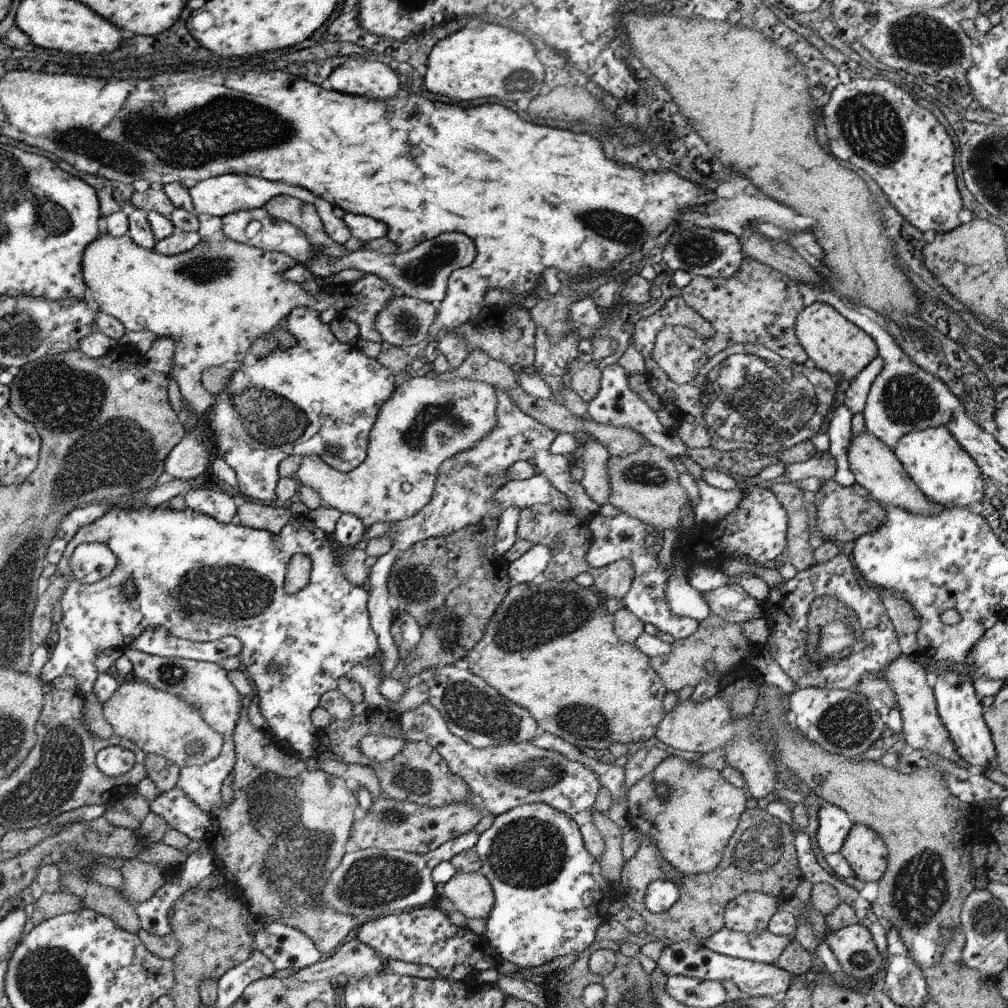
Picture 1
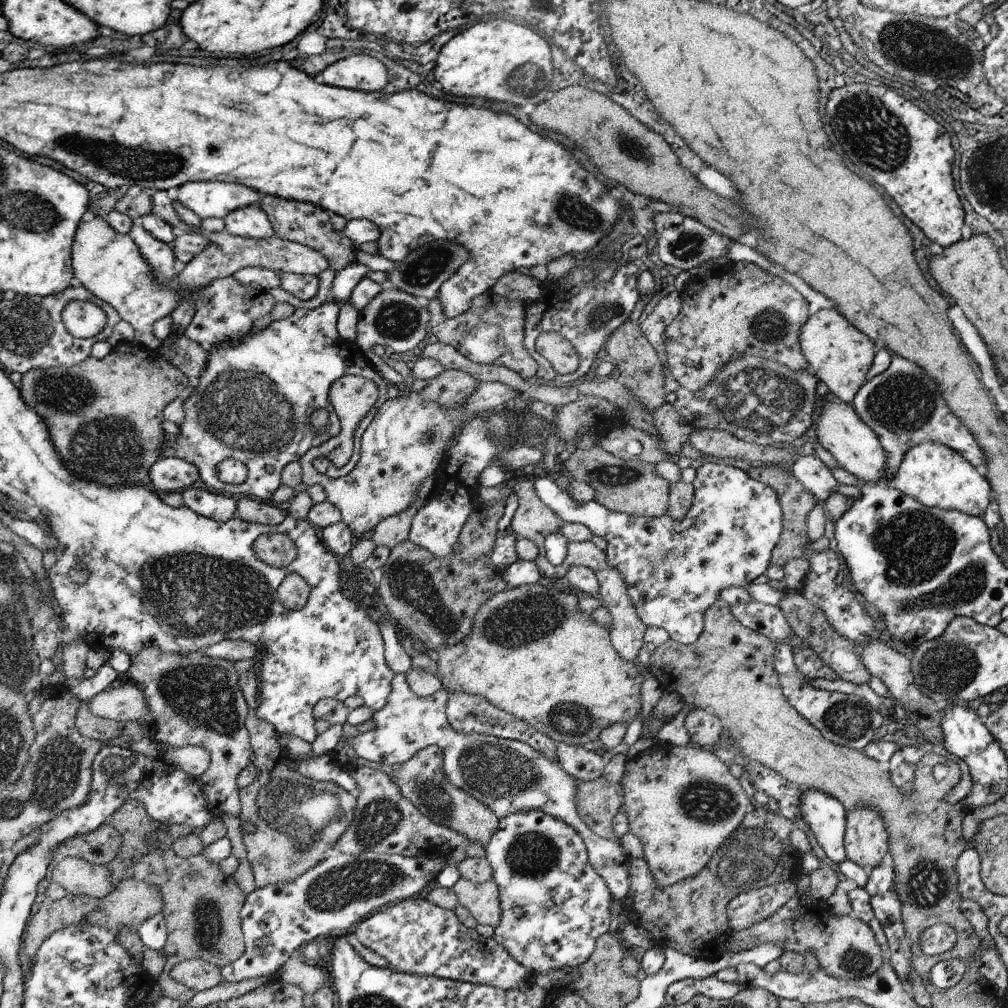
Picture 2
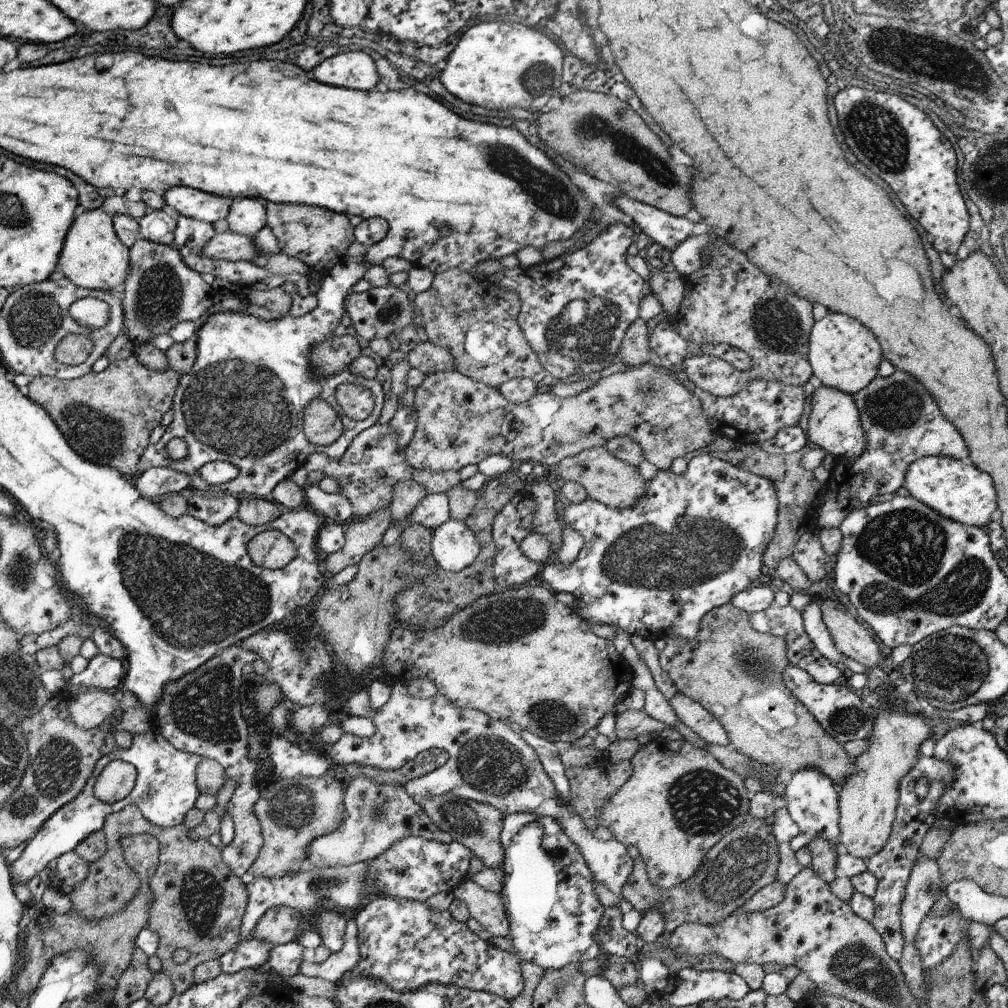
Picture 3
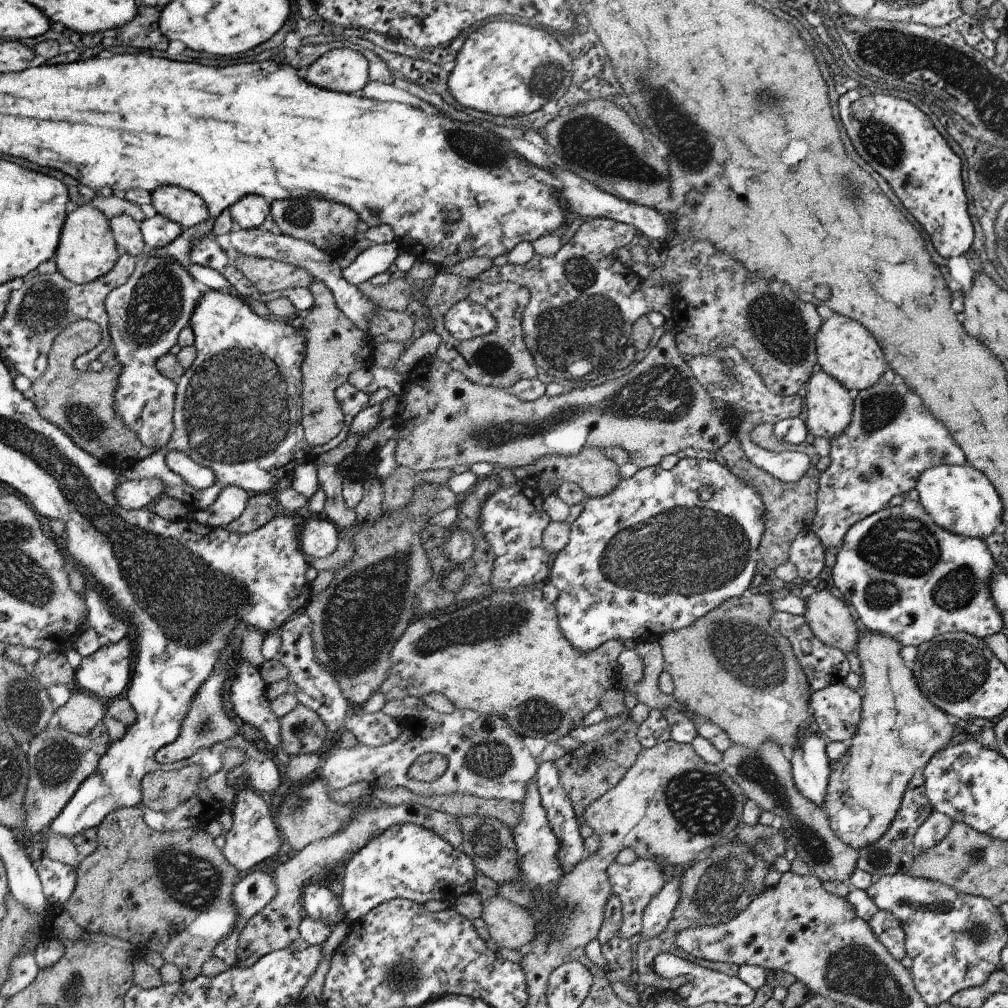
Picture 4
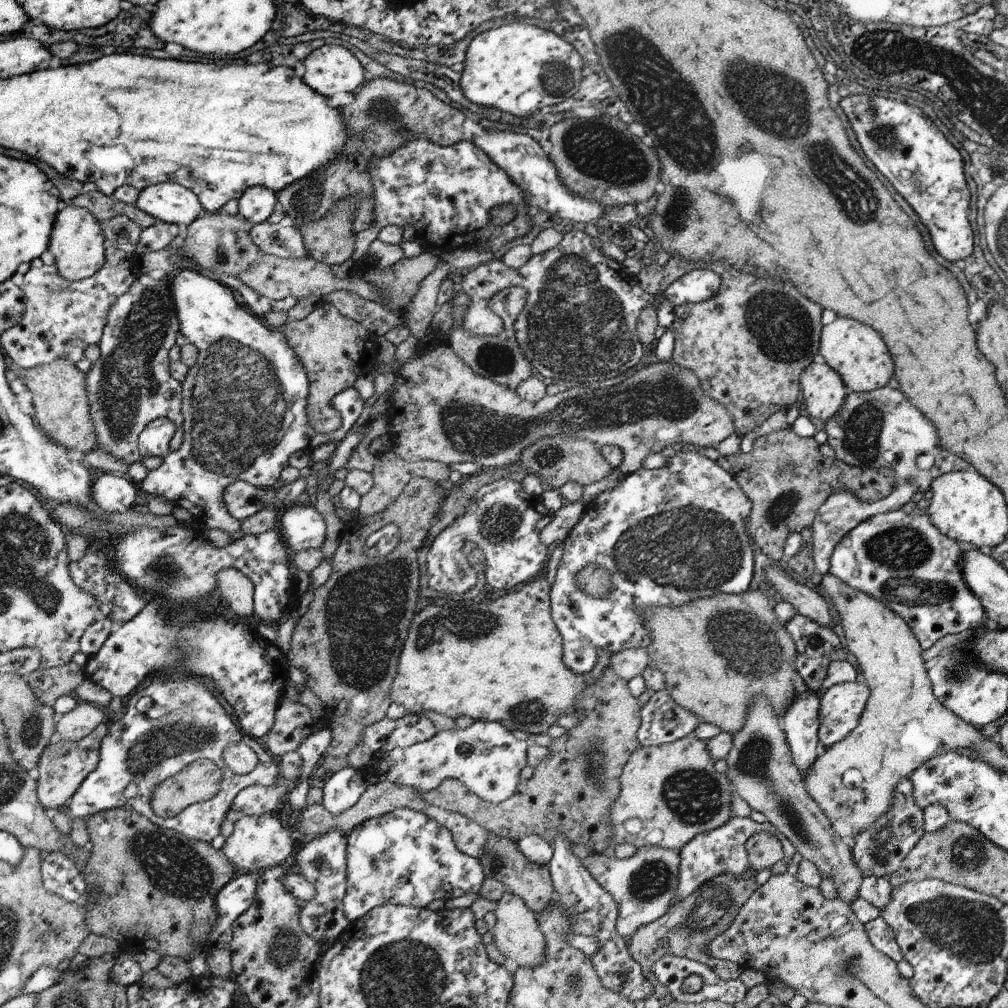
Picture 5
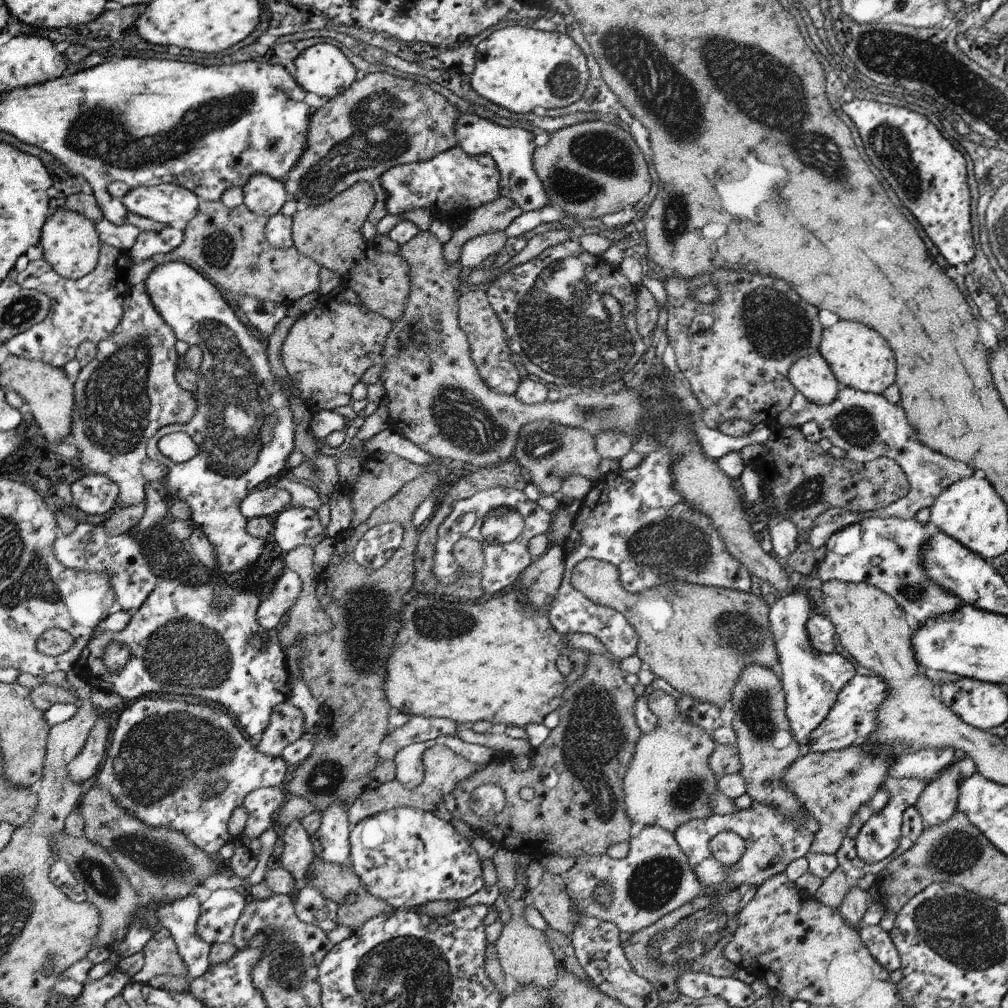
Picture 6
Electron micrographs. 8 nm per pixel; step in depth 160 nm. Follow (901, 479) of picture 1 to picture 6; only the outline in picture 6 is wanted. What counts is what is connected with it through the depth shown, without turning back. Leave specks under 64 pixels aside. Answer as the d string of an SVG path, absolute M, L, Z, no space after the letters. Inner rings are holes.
M819 351L799 358L787 375L793 387L816 405L832 403L842 387Z

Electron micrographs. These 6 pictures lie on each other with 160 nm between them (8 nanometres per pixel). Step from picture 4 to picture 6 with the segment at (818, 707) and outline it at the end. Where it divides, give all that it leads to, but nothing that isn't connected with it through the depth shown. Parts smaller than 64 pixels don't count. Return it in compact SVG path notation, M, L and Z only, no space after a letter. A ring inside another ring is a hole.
M860 674L854 675L839 692L836 704L833 705L828 716L808 735L807 743L805 744L808 752L804 752L801 756L818 751L821 753L839 751L858 742L866 741L867 737L877 729L877 712L881 704L884 704L888 695L889 686L881 676L876 674L869 676Z

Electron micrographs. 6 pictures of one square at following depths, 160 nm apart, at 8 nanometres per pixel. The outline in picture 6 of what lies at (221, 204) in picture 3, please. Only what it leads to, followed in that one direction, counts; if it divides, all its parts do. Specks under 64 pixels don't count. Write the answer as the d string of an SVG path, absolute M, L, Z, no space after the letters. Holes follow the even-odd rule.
M160 183L150 187L146 185L131 187L131 189L122 196L121 201L128 212L152 219L167 226L178 219L186 220L186 222L190 223L197 215L200 199L191 189L187 189L179 184Z

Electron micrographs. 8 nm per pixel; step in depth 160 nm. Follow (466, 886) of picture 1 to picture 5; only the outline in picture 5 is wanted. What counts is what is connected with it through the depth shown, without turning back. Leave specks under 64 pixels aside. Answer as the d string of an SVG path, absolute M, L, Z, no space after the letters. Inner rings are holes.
M512 893L504 894L494 911L496 925L491 931L493 932L494 944L504 958L512 958L519 968L540 966L544 964L547 957L545 934L538 926L534 913L519 896Z

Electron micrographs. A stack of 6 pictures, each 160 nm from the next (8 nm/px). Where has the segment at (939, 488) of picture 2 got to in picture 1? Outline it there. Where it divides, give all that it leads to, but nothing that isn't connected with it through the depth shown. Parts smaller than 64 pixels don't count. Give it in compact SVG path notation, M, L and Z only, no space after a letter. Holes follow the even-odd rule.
M932 427L908 433L897 442L893 451L918 490L931 503L947 509L983 502L985 480L981 470L947 428Z

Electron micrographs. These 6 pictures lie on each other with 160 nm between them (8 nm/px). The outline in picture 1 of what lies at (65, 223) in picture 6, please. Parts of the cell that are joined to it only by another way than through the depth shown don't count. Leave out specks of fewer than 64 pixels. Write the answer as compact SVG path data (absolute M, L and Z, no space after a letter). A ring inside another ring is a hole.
M204 213L199 214L198 218L201 241L191 251L179 255L166 256L136 244L127 234L117 237L112 233L100 233L94 242L88 244L88 252L83 252L83 279L87 283L88 296L96 308L120 320L127 331L152 331L157 338L169 336L176 343L172 372L183 400L198 417L206 416L213 404L212 396L206 390L201 390L202 371L208 367L222 366L228 361L242 363L250 344L256 338L271 333L274 326L288 317L293 308L308 307L321 313L328 307L334 307L342 318L353 320L359 326L361 339L384 344L375 328L375 318L386 303L398 294L388 282L367 273L352 285L332 289L325 294L309 295L301 284L284 282L280 278L280 272L296 264L291 256L229 239L223 232L222 218Z

